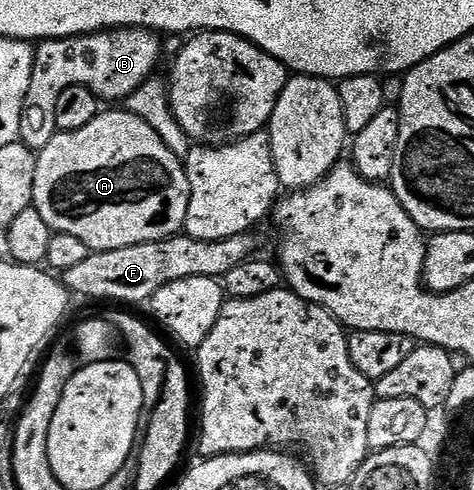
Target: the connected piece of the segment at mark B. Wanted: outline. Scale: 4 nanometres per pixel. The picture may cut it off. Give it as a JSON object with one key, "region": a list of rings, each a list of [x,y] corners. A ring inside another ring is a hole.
{"region":[[[113,28],[90,32],[86,36],[67,36],[57,40],[42,40],[35,45],[36,57],[30,74],[30,90],[22,102],[19,143],[36,150],[41,147],[40,127],[52,124],[58,94],[66,86],[86,86],[101,101],[124,102],[132,91],[154,76],[160,60],[160,40],[157,33],[146,28]]]}

